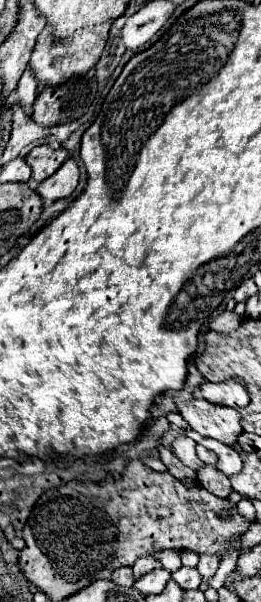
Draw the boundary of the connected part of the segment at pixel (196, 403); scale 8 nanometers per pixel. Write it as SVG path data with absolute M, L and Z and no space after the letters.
M202 396L192 398L174 398L178 412L190 424L192 430L200 432L202 436L216 438L224 444L236 442L242 434L240 426L240 412L228 406L216 406Z

